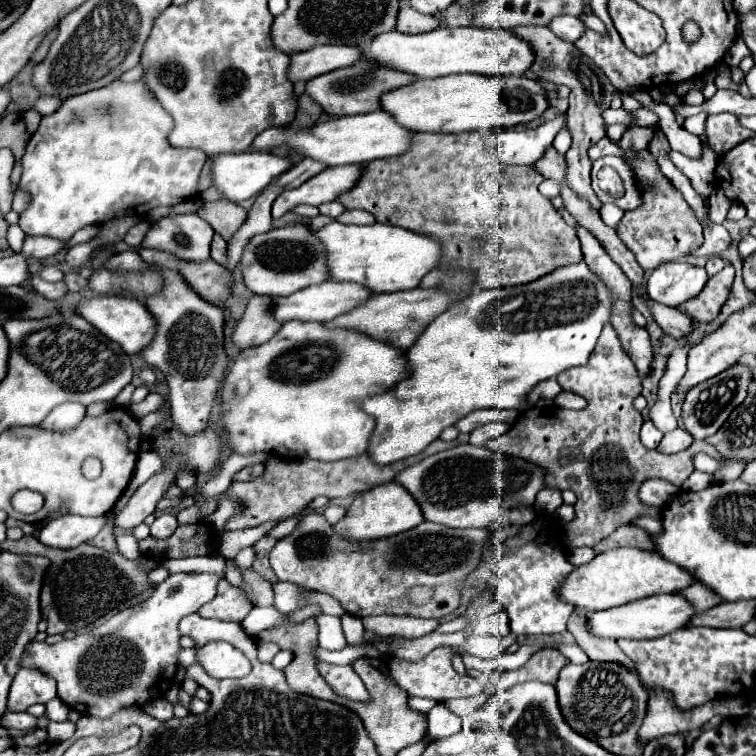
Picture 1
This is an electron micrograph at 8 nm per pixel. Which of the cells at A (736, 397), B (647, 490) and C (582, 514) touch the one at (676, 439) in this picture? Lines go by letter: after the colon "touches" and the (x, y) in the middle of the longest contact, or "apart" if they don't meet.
A: touches (688, 432)
B: apart
C: touches (675, 452)

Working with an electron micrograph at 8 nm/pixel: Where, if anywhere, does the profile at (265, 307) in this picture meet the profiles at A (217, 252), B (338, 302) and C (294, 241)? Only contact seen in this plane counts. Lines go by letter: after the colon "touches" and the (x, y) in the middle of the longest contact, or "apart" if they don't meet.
A: apart
B: touches (272, 313)
C: touches (263, 295)

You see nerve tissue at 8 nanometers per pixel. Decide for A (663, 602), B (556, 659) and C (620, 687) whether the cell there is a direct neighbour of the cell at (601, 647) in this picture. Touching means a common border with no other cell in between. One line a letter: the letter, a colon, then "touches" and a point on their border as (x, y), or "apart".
A: touches (592, 634)
B: apart
C: touches (613, 663)

